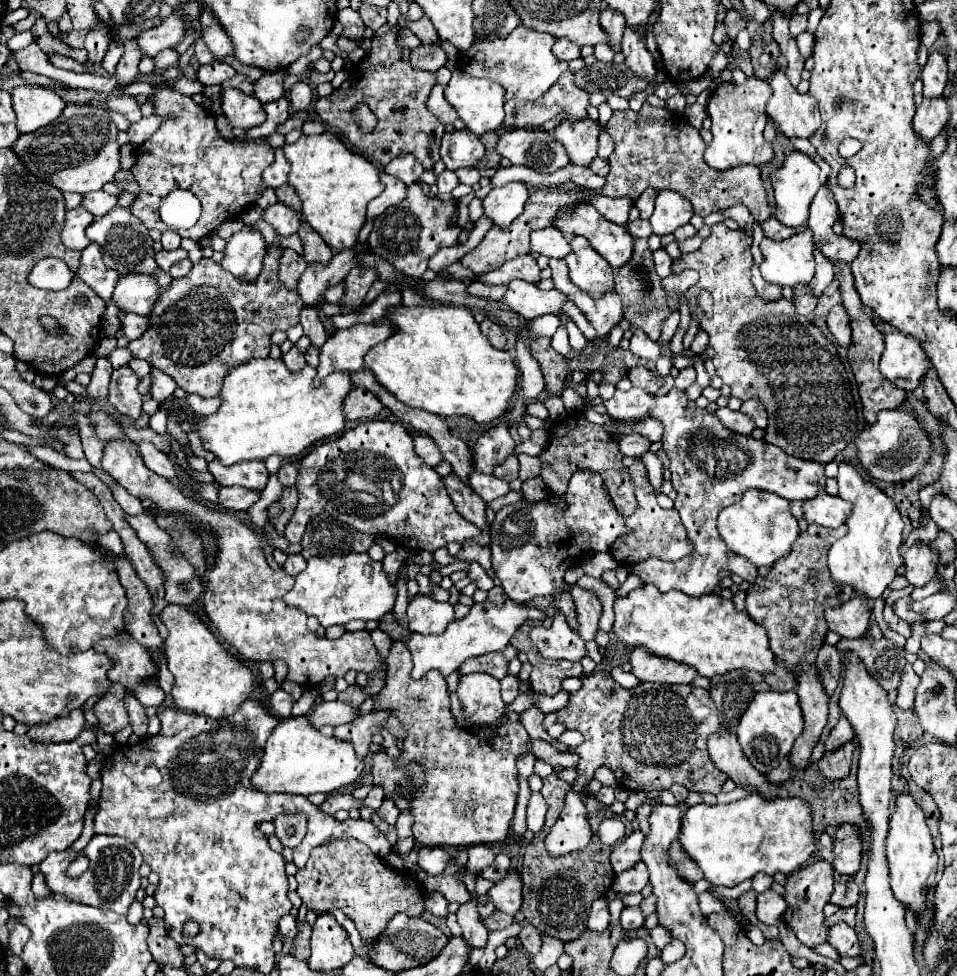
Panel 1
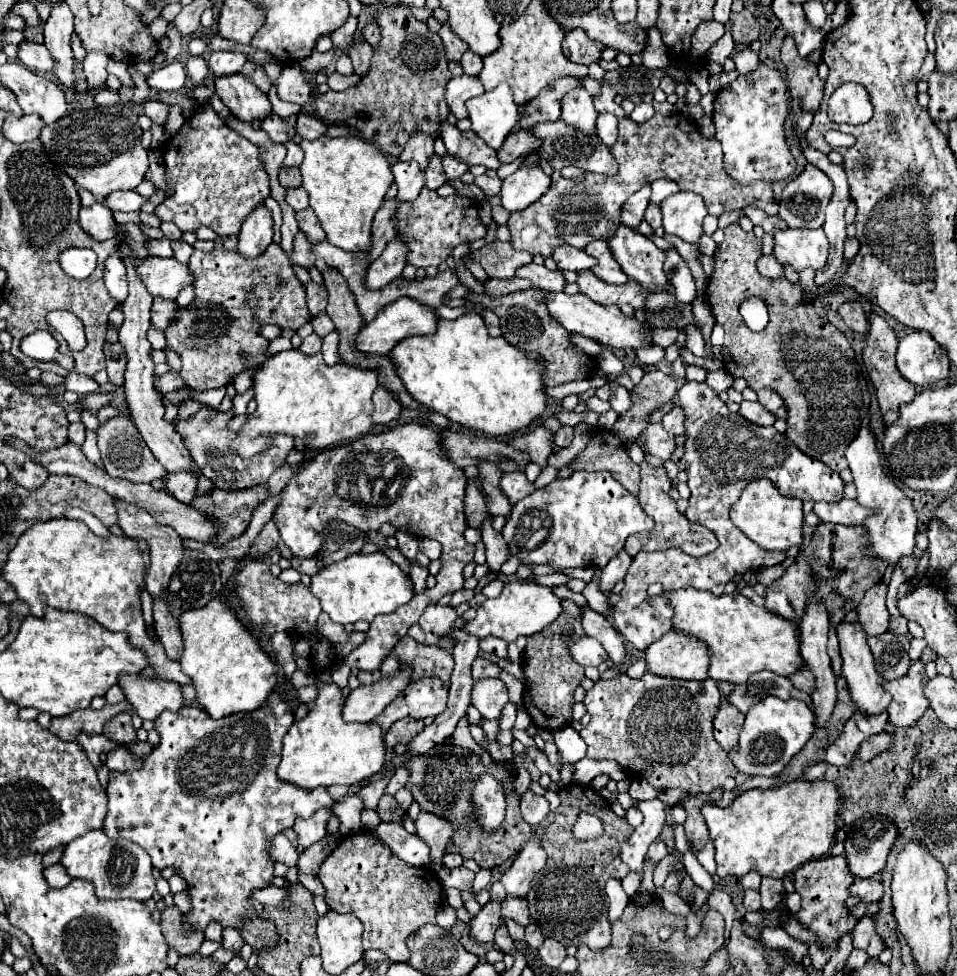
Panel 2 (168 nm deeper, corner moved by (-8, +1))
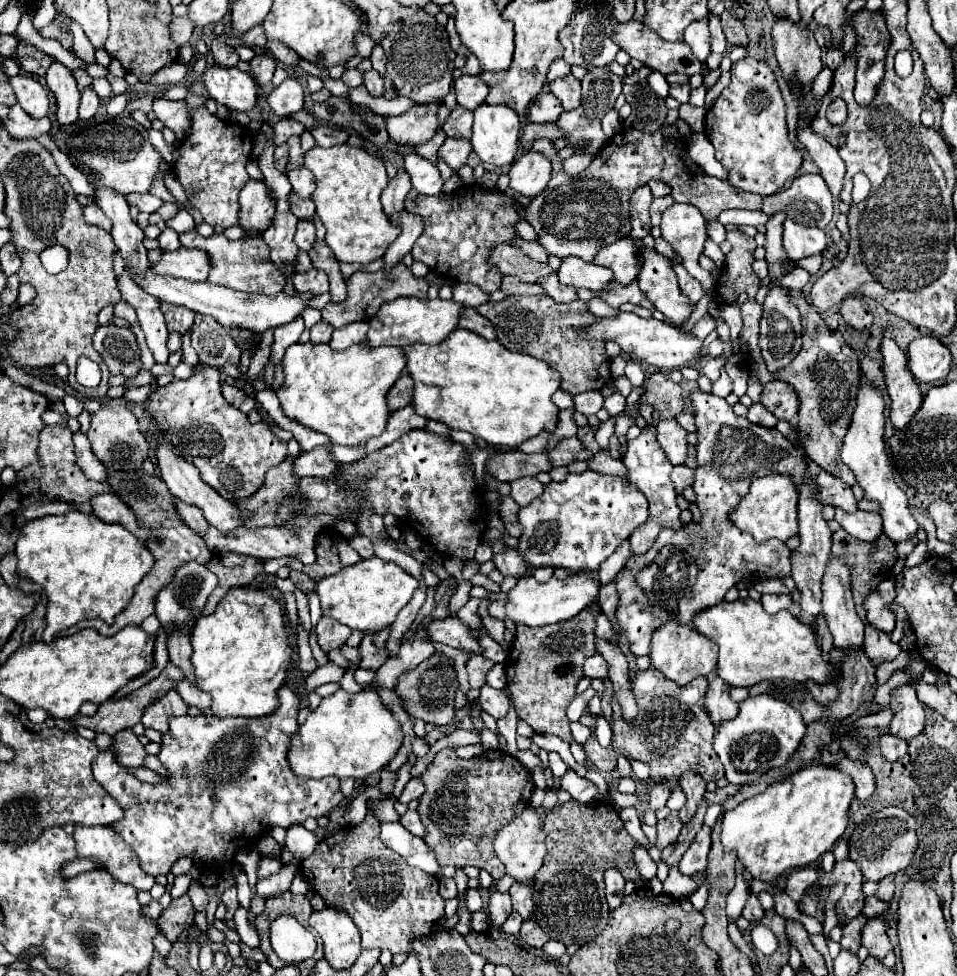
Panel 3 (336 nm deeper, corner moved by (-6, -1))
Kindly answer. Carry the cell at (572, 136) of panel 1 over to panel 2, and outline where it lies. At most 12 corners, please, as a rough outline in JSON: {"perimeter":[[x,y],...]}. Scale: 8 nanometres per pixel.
{"perimeter":[[586,89],[564,97],[560,119],[596,133],[598,111]]}

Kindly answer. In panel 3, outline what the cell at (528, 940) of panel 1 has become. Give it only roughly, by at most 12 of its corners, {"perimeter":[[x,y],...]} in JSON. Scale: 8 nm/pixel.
{"perimeter":[[534,919],[522,923],[520,937],[540,949],[550,937]]}

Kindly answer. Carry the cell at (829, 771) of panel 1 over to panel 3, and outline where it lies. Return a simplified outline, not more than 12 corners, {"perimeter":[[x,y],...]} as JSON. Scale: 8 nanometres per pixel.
{"perimeter":[[894,735],[880,737],[880,751],[888,761],[906,755],[906,743]]}

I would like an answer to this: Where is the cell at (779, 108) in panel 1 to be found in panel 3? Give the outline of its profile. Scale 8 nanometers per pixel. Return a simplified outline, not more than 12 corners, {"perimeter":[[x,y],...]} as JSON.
{"perimeter":[[778,19],[774,55],[790,81],[812,83],[822,47],[804,23]]}

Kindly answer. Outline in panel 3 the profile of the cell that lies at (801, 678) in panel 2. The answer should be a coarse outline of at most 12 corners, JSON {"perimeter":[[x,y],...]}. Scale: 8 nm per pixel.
{"perimeter":[[808,681],[806,689],[820,705],[838,699],[834,683],[818,685]]}

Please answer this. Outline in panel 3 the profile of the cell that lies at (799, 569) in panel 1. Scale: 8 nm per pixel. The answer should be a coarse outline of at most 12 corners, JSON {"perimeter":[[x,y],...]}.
{"perimeter":[[832,535],[832,555],[854,573],[854,601],[892,575],[896,545],[882,535],[860,541]]}

